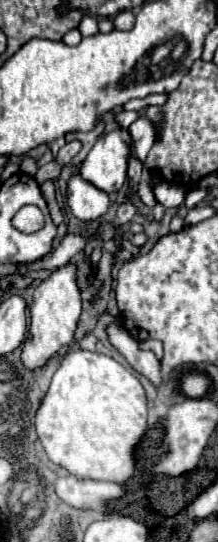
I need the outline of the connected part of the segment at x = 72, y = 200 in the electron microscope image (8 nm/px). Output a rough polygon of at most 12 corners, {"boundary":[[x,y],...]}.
{"boundary":[[79,175],[67,187],[67,205],[81,221],[97,221],[109,195]]}

